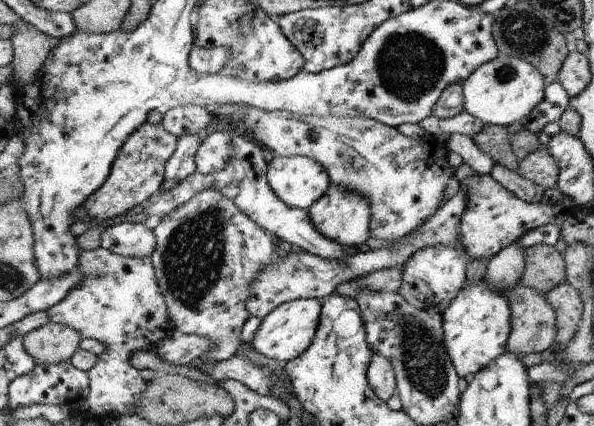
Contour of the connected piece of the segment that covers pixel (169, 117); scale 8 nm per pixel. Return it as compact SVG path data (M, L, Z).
M190 104L176 106L167 111L163 114L161 124L177 138L186 133L203 136L212 119L213 115L207 108Z

